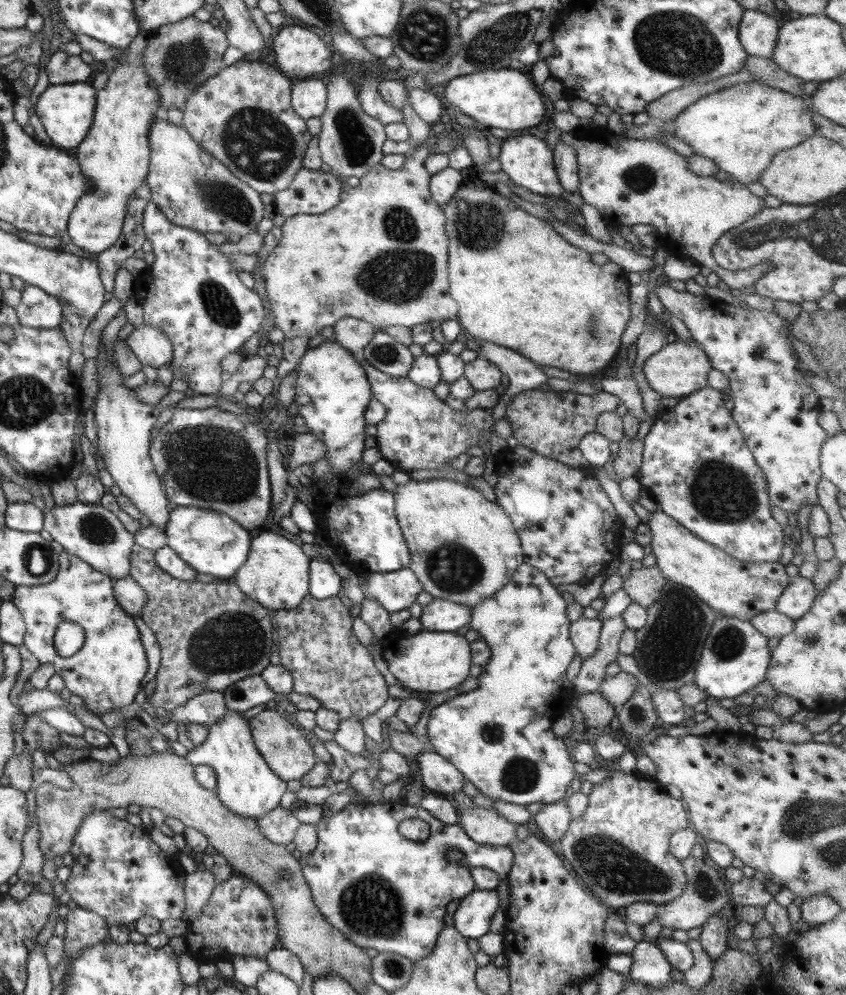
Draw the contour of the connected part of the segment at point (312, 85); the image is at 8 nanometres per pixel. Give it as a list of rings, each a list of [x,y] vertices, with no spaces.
[[[303,79],[292,83],[290,106],[303,120],[321,117],[326,106],[327,89],[320,79]]]

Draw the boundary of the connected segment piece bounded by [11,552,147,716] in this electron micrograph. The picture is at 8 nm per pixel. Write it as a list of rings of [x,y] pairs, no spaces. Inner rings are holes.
[[[62,552],[58,555],[58,570],[52,582],[15,587],[11,601],[26,627],[25,648],[39,661],[39,665],[51,664],[54,673],[62,678],[64,687],[70,694],[82,698],[86,709],[95,716],[134,702],[147,670],[139,632],[133,617],[116,604],[112,582],[77,556]],[[65,620],[81,626],[84,635],[81,649],[68,658],[59,657],[52,644],[53,633]]]

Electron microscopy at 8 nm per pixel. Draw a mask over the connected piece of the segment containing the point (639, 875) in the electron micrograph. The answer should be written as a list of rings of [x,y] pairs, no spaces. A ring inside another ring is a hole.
[[[619,770],[610,772],[609,777],[601,783],[593,784],[585,811],[569,821],[565,836],[559,839],[559,852],[602,904],[616,909],[634,902],[662,905],[677,898],[687,883],[681,862],[671,855],[668,843],[673,832],[689,824],[683,802],[669,797],[658,781]]]

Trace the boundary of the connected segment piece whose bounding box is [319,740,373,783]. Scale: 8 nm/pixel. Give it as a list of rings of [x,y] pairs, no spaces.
[[[333,740],[327,742],[319,741],[321,741],[323,748],[331,755],[333,768],[330,770],[330,778],[334,783],[347,782],[351,773],[356,770],[366,770],[373,766],[365,757],[343,750]]]

